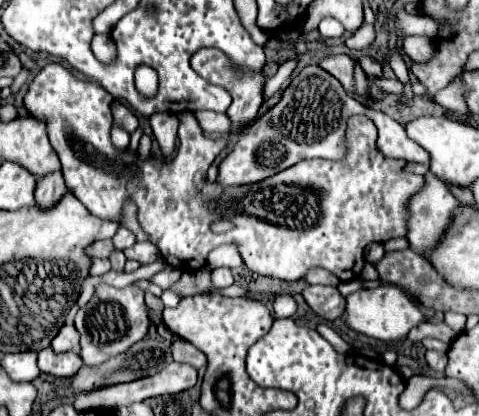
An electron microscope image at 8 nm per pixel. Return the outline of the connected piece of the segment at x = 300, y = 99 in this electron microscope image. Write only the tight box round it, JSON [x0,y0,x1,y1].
[218,65,428,185]

